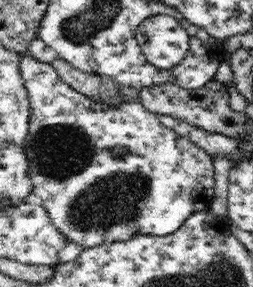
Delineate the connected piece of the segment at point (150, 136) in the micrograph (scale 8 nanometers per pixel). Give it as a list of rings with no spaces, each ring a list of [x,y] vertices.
[[[27,53],[20,55],[21,72],[25,78],[27,92],[30,97],[31,114],[29,117],[29,133],[24,141],[24,151],[29,163],[29,173],[33,190],[40,199],[42,206],[47,209],[53,224],[64,234],[67,243],[74,243],[83,248],[94,248],[100,245],[128,241],[132,237],[168,236],[178,231],[179,227],[187,220],[187,217],[196,212],[207,211],[211,207],[215,190],[215,166],[212,157],[200,146],[194,145],[187,137],[182,137],[173,129],[164,127],[160,122],[159,114],[152,113],[142,104],[127,101],[122,107],[108,107],[108,104],[96,103],[96,100],[78,93],[57,74],[50,63],[44,63],[33,59]]]

